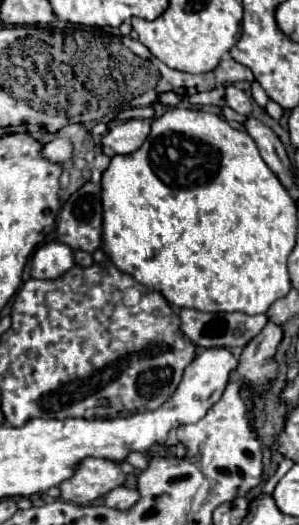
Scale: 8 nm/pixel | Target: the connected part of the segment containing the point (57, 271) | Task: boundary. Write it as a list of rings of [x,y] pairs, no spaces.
[[[50,242],[40,246],[33,253],[30,261],[32,278],[60,278],[74,266],[72,248],[62,242]]]

